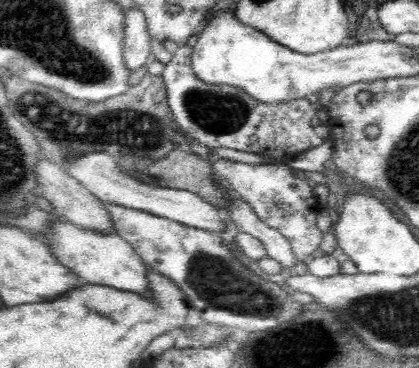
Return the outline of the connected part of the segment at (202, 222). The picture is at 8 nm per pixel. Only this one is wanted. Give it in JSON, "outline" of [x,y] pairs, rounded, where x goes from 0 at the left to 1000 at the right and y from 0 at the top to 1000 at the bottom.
{"outline":[[[232,410],[232,416],[179,424],[158,440],[158,467],[193,497],[212,524],[229,530],[246,549],[332,568],[375,584],[375,590],[434,606],[446,617],[487,622],[523,636],[537,622],[544,598],[537,571],[518,565],[518,560],[489,546],[456,519],[408,508],[370,508],[353,497],[337,497],[320,481],[308,481],[284,454],[284,446],[274,443],[270,424],[255,421],[255,416]]]}

